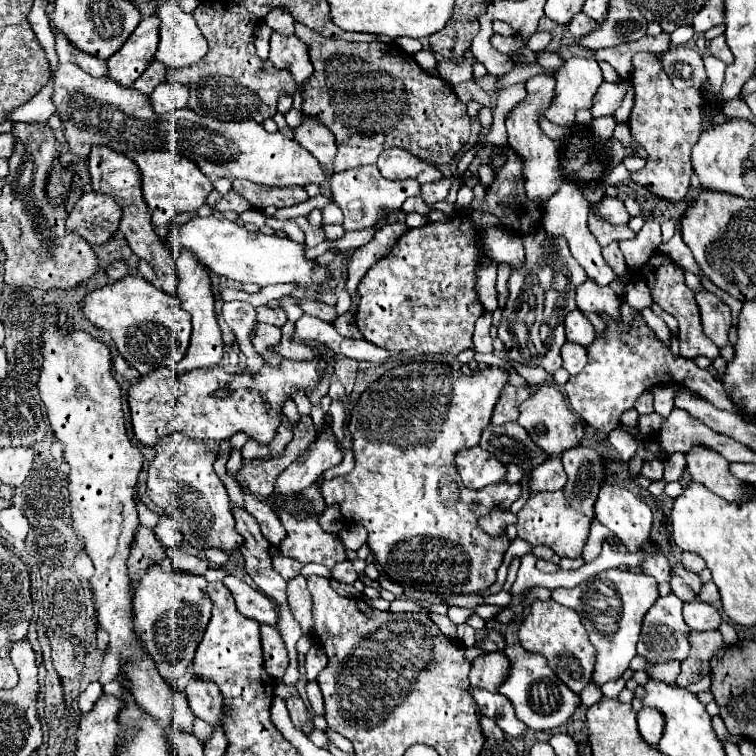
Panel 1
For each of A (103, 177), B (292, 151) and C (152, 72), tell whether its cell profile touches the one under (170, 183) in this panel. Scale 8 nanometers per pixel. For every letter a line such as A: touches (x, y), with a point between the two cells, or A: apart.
A: touches (142, 194)
B: touches (181, 155)
C: apart

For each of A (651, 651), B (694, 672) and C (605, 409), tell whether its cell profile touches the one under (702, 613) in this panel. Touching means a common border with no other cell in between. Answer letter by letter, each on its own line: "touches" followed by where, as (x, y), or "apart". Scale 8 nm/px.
A: touches (684, 619)
B: touches (705, 630)
C: apart

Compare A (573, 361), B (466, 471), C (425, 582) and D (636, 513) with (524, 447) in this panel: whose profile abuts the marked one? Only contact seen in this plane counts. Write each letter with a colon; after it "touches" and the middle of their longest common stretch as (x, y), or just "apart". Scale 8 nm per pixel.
A: apart
B: touches (492, 454)
C: touches (482, 433)
D: apart

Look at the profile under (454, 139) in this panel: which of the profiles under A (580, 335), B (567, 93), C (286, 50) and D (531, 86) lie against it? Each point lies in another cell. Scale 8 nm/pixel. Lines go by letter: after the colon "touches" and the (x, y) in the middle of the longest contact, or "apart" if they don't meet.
A: apart
B: apart
C: touches (309, 57)
D: apart

